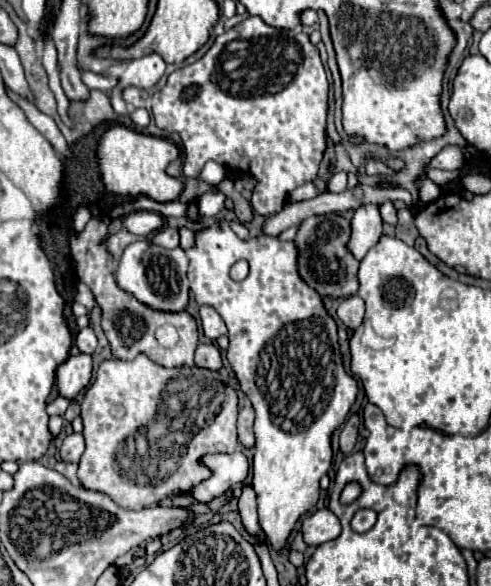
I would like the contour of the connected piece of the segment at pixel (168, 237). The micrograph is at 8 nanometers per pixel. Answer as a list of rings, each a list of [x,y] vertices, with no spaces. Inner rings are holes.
[[[179,226],[159,230],[153,238],[153,244],[163,246],[163,248],[177,248],[179,246]]]

